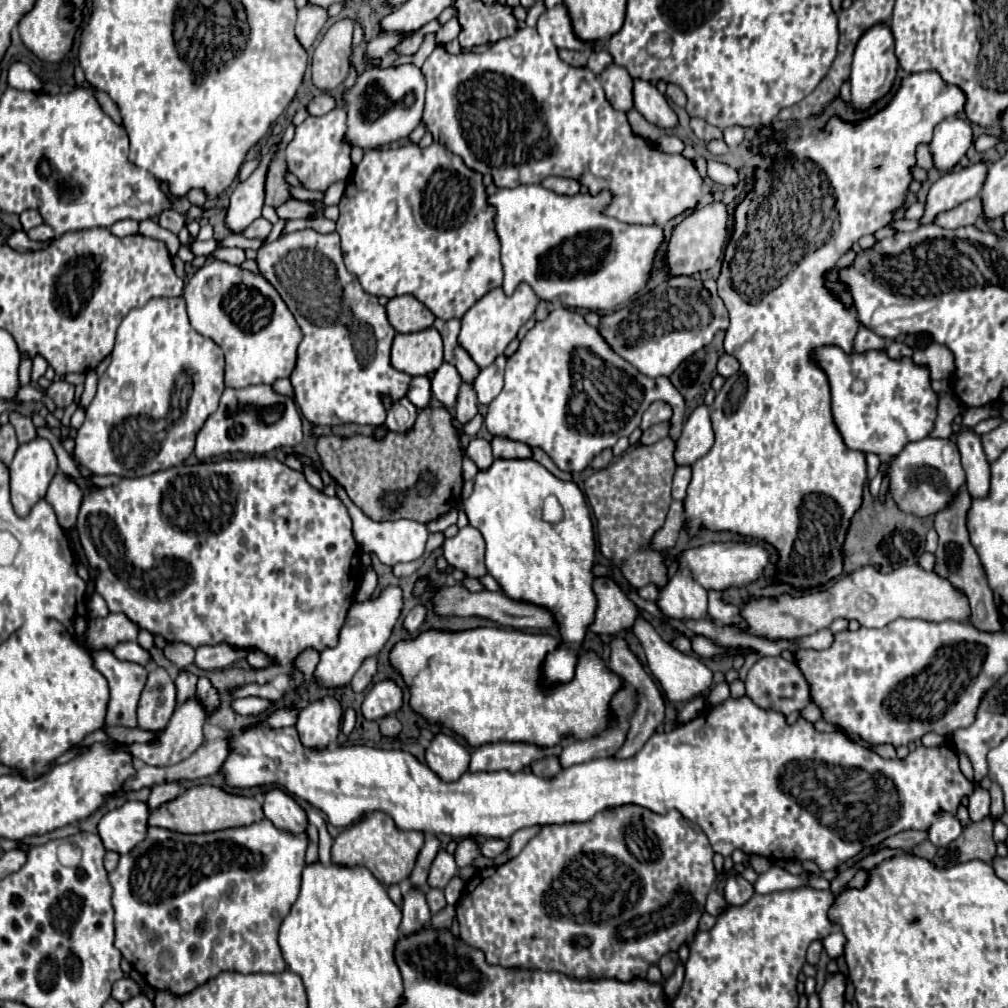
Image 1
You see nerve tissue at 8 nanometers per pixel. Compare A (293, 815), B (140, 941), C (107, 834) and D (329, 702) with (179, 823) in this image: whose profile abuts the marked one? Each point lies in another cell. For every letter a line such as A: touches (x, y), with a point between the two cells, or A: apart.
A: touches (261, 807)
B: touches (204, 832)
C: touches (147, 818)
D: apart

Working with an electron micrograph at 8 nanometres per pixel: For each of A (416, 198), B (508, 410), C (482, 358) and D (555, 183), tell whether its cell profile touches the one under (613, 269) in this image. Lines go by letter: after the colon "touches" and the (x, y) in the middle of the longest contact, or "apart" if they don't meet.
A: touches (497, 238)
B: touches (567, 307)
C: touches (516, 288)
D: touches (557, 193)

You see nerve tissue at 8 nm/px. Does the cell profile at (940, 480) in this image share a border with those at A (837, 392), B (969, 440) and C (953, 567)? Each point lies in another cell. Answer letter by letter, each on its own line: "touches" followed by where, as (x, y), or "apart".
A: touches (909, 443)
B: touches (959, 459)
C: touches (951, 499)

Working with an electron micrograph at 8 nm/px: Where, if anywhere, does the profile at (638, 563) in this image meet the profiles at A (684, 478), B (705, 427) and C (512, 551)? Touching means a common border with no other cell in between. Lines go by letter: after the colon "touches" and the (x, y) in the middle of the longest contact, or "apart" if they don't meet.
A: touches (671, 483)
B: touches (674, 456)
C: touches (592, 516)

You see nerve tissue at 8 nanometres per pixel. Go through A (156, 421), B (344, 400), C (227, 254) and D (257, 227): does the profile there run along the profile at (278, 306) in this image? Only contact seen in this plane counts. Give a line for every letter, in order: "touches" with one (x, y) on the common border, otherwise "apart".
A: touches (206, 337)
B: touches (290, 313)
C: touches (226, 262)
D: apart

